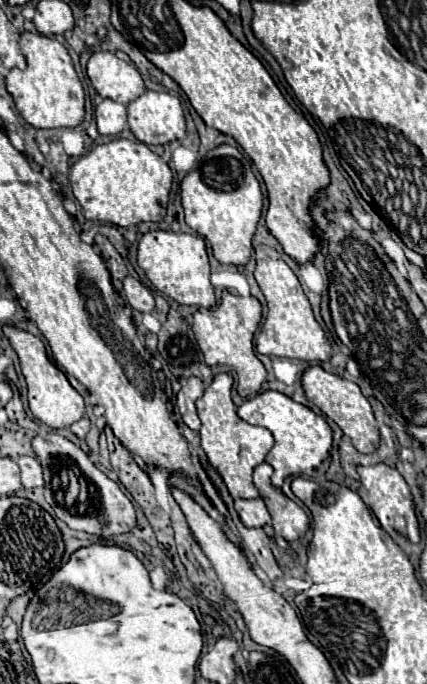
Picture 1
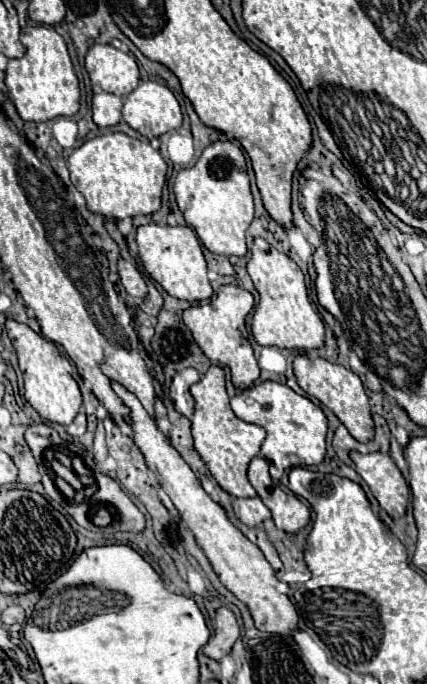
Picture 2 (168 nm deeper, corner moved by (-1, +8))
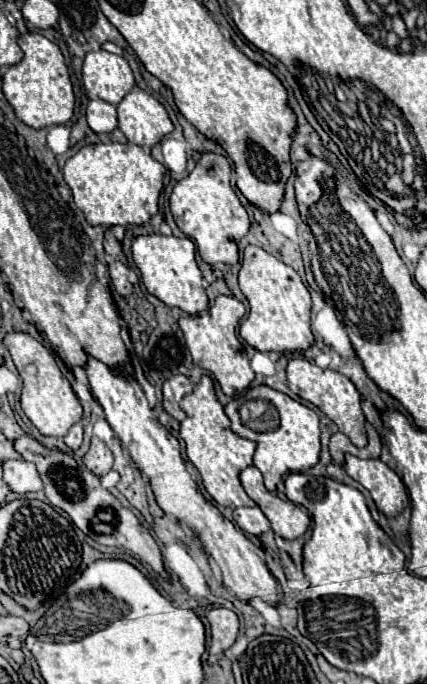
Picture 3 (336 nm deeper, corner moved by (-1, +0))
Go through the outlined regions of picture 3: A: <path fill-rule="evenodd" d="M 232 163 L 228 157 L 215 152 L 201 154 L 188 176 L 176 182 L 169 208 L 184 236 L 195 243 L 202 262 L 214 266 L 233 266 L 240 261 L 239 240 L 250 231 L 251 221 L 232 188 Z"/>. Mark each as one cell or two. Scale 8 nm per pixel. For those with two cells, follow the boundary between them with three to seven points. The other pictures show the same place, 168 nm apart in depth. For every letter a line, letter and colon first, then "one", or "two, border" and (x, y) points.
A: one

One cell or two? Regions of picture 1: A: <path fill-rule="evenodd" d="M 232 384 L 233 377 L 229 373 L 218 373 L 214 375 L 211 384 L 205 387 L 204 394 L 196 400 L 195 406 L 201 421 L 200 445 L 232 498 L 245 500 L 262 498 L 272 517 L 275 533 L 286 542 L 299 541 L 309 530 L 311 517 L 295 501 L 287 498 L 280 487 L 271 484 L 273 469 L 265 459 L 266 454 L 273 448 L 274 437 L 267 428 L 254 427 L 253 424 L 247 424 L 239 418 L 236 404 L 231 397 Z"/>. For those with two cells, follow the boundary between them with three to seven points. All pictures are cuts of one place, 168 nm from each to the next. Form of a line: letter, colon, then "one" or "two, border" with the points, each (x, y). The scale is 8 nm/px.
A: two, border (264, 461), (252, 470), (253, 485), (259, 496)

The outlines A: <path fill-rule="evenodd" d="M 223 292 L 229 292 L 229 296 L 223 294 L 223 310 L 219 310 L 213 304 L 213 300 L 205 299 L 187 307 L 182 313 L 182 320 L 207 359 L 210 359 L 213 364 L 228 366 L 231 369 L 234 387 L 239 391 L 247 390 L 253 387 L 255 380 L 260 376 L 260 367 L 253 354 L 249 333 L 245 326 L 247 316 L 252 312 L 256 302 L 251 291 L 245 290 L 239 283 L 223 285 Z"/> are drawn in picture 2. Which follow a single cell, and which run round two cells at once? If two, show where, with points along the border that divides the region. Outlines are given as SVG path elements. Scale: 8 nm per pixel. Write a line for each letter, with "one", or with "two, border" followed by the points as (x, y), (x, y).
A: one

